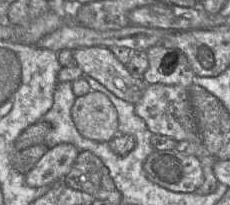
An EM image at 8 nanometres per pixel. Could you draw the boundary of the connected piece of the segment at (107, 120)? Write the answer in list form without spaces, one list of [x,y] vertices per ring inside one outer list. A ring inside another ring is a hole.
[[[91,90],[76,97],[71,116],[79,133],[87,139],[109,143],[118,135],[116,108],[101,92]]]

